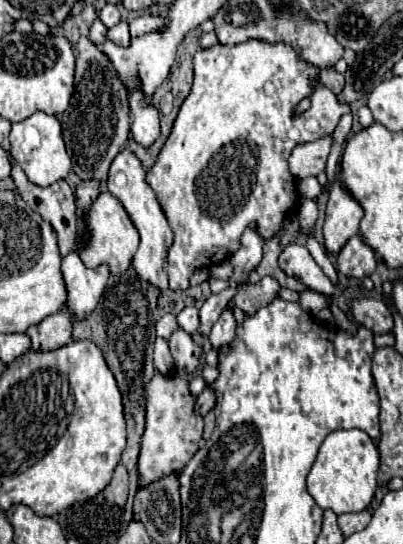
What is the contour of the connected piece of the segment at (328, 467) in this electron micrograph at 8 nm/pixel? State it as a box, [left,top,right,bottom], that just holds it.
[308,429,378,515]

